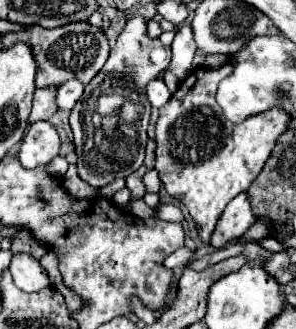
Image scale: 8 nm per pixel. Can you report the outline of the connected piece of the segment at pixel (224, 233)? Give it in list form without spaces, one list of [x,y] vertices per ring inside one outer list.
[[[241,193],[227,205],[211,235],[211,243],[215,247],[225,247],[231,239],[239,239],[253,223],[255,219],[253,209],[249,207],[249,195]]]

